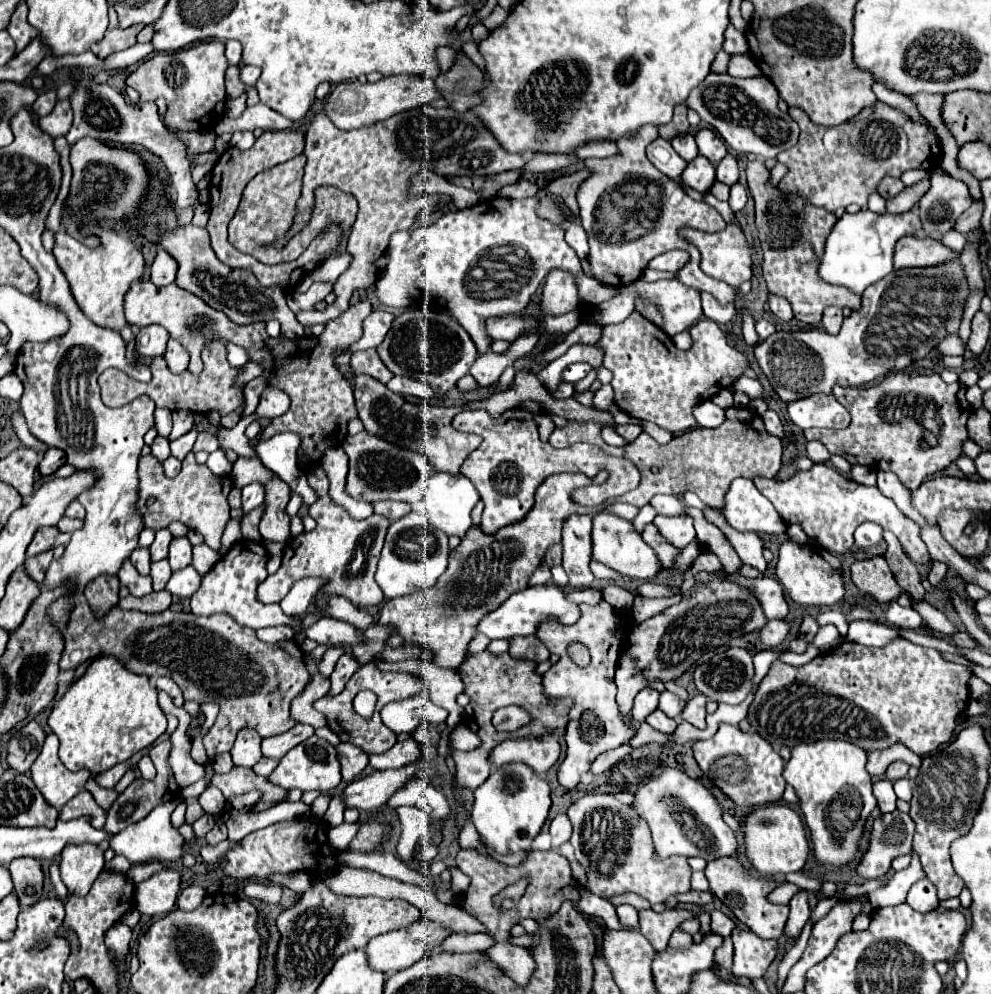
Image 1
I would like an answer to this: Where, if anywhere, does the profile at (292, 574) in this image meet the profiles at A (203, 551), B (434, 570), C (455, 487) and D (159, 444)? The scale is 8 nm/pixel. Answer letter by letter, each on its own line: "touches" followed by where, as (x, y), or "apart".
A: apart
B: touches (377, 563)
C: apart
D: apart

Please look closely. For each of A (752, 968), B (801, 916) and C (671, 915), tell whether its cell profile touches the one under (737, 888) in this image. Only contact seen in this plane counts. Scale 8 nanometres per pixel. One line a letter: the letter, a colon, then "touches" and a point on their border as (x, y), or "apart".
A: touches (761, 936)
B: touches (786, 921)
C: apart

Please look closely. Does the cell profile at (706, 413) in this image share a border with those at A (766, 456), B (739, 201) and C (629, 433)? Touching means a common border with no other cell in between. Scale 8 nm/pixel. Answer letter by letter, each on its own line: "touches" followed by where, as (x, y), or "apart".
A: touches (714, 426)
B: apart
C: apart

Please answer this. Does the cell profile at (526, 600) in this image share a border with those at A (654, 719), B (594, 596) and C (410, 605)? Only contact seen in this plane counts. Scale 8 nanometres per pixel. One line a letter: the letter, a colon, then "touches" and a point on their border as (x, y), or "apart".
A: apart
B: touches (569, 601)
C: touches (497, 607)

